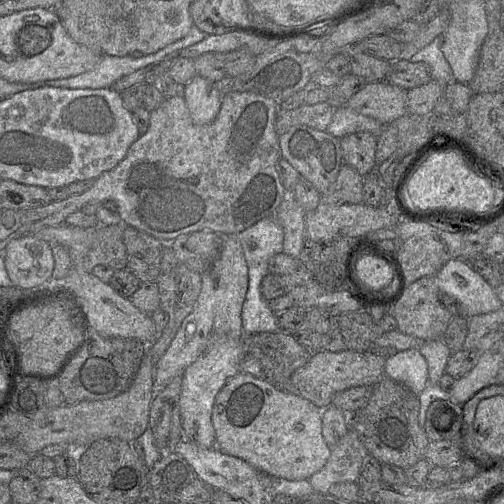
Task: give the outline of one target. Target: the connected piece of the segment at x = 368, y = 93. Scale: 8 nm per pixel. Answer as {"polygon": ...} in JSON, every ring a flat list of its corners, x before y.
{"polygon":[[388,81,367,82,346,105,387,125,407,113,407,90]]}

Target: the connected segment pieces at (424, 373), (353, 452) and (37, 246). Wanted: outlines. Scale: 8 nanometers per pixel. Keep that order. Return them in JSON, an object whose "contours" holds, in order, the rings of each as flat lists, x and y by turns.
{"contours":[[[418,347,400,351,385,359,385,376,420,394,427,386,428,366]],[[349,428,334,446,330,446,330,456,326,464,313,474,308,482,314,491,321,494,328,494,330,487,335,483,357,482,367,456,368,452,357,433]],[[31,234,17,236,9,241,3,254,13,286,32,289,51,279,54,258,48,242]]]}

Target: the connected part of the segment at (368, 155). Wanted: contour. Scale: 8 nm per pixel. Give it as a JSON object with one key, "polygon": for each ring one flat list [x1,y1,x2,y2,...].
{"polygon":[[369,132,348,134,340,139,343,163,361,176,376,168,377,137]]}

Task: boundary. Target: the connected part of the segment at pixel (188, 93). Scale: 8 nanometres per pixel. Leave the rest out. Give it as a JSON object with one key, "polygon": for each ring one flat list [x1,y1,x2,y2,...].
{"polygon":[[196,75,181,88,190,116,196,125,210,124,217,117,222,99,221,85]]}

